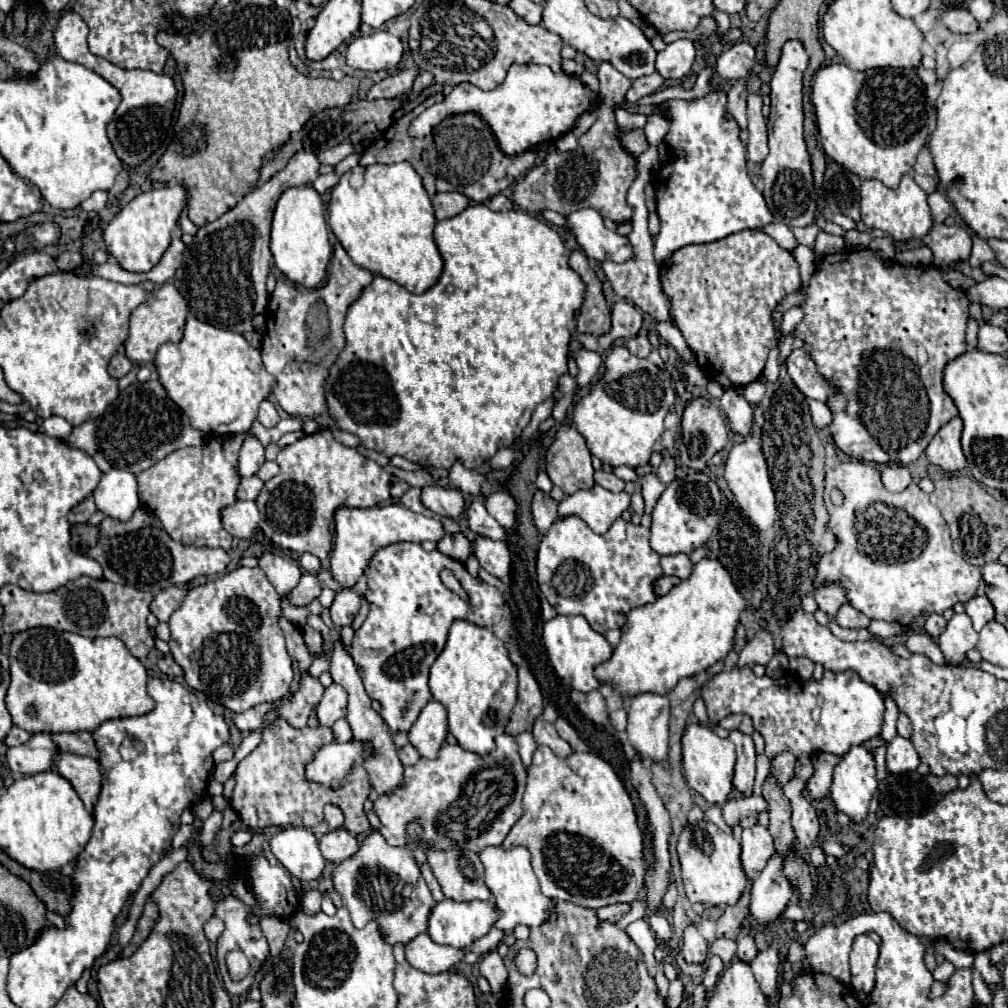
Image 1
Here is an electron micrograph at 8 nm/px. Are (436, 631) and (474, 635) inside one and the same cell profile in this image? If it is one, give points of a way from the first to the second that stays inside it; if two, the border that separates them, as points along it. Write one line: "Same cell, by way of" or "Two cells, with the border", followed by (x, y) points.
Two cells, with the border (432, 700), (432, 693), (428, 686), (430, 670), (447, 644), (451, 625), (456, 620), (465, 619), (465, 621), (475, 623), (475, 625), (492, 629)

